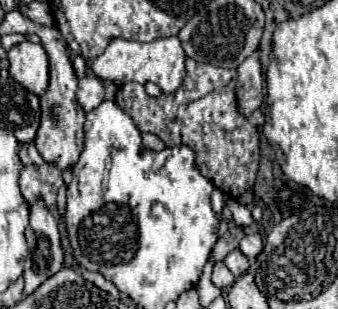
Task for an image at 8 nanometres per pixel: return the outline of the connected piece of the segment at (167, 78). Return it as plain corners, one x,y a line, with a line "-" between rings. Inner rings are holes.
163,37
155,39
151,43
141,43
141,41
127,41
127,39
115,39
109,43
109,47
93,59
91,69
93,73
103,79
111,81
115,85
125,85
129,81
137,83
155,83
161,87
163,93
173,93
179,89
185,77
185,51
179,43
177,37

